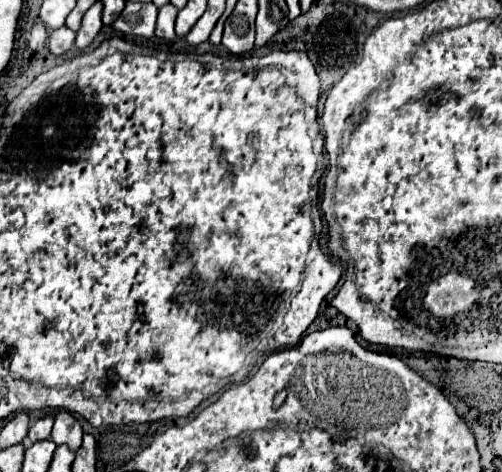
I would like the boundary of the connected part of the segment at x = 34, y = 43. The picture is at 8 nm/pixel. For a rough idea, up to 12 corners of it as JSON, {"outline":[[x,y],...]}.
{"outline":[[42,23],[30,31],[28,45],[32,51],[44,47],[48,31]]}

